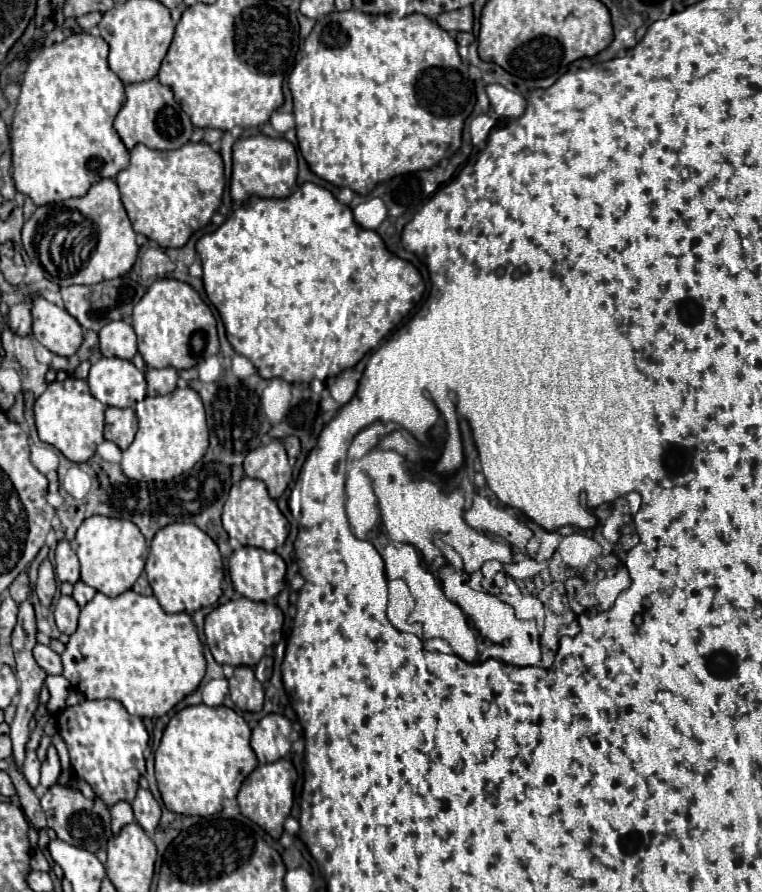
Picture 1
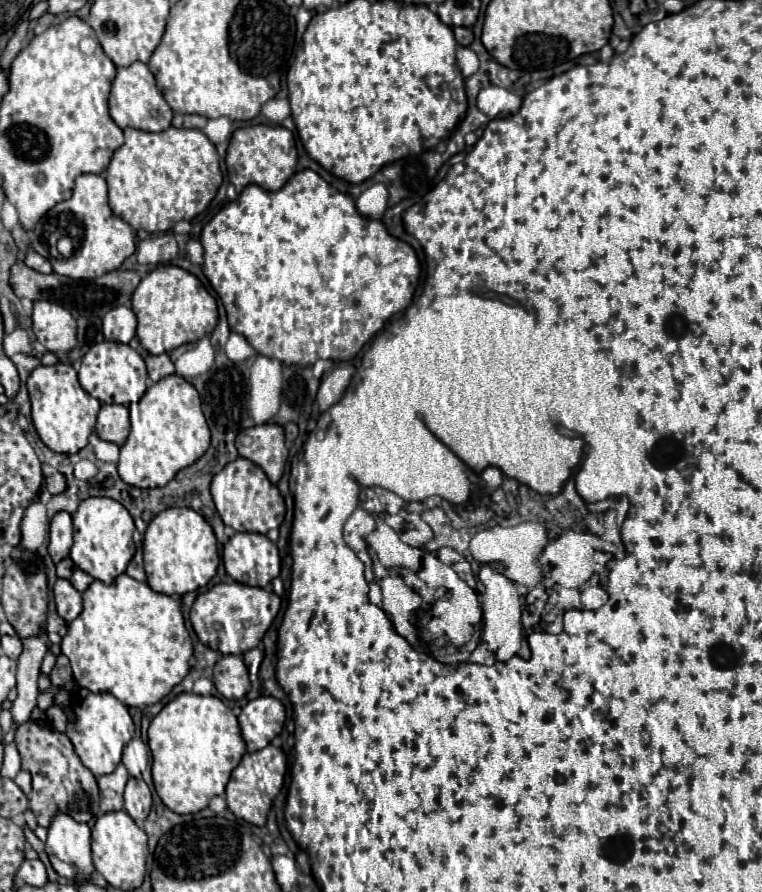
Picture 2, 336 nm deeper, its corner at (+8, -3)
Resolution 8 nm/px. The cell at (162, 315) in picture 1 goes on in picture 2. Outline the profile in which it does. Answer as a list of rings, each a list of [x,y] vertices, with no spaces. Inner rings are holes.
[[[172,264],[158,266],[140,280],[132,296],[132,310],[138,318],[136,336],[142,348],[150,354],[172,352],[182,344],[198,342],[210,334],[218,322],[216,300],[210,296],[204,284],[194,274]]]

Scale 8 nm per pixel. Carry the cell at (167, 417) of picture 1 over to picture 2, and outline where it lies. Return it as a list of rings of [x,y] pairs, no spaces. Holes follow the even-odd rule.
[[[172,374],[156,382],[146,394],[129,406],[130,436],[120,448],[118,474],[126,484],[158,488],[168,484],[178,470],[194,464],[210,446],[210,430],[202,414],[200,396],[192,384]]]

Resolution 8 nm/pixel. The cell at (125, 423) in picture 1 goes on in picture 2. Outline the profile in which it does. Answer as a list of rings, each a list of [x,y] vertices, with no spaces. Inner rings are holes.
[[[102,404],[96,422],[96,434],[102,440],[122,446],[124,440],[128,438],[128,432],[130,432],[128,408],[122,408],[118,404]]]

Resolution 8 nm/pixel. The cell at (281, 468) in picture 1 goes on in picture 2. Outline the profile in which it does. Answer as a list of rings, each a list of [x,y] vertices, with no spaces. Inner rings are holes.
[[[262,424],[248,428],[238,434],[236,448],[242,458],[258,464],[272,484],[278,484],[288,458],[282,426]]]

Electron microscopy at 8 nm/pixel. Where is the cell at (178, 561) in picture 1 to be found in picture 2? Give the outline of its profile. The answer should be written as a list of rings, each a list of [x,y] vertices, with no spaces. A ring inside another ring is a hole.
[[[168,508],[160,512],[144,534],[144,568],[148,586],[168,596],[184,596],[204,588],[218,568],[216,536],[210,524],[190,508]]]

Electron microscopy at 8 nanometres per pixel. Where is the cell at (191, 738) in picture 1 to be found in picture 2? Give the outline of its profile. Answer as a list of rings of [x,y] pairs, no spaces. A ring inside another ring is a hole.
[[[192,692],[178,694],[156,714],[148,728],[148,746],[152,752],[152,776],[156,794],[160,796],[164,806],[176,814],[196,814],[204,810],[214,796],[222,796],[232,770],[246,754],[240,724],[230,708],[218,696],[198,696]]]

